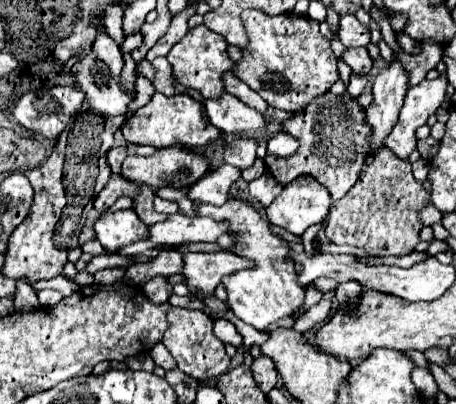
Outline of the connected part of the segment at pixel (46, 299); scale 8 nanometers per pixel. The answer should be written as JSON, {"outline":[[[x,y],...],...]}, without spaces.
{"outline":[[[44,289],[38,292],[38,298],[41,306],[52,307],[62,300],[62,294],[60,294],[60,292],[56,292],[56,290],[53,289]]]}

